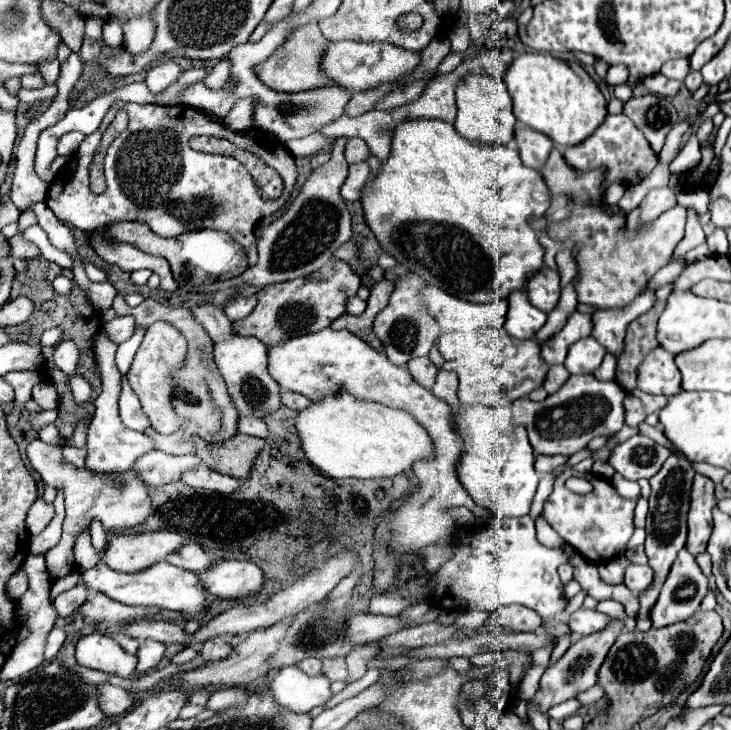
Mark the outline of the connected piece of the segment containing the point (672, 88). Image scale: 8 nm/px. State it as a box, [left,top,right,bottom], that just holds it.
[642,75,682,97]

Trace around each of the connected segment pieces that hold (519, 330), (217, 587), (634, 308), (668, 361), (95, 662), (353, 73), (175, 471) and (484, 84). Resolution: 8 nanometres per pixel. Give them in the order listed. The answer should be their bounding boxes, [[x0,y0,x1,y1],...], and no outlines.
[[506,291,548,339],[198,561,264,601],[592,289,656,357],[638,347,682,397],[76,633,136,679],[322,41,420,91],[136,451,204,485],[454,75,516,145]]

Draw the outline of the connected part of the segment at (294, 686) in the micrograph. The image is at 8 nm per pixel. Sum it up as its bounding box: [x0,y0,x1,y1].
[270,667,332,713]

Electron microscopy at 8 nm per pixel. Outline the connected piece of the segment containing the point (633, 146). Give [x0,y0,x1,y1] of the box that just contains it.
[562,115,658,191]

